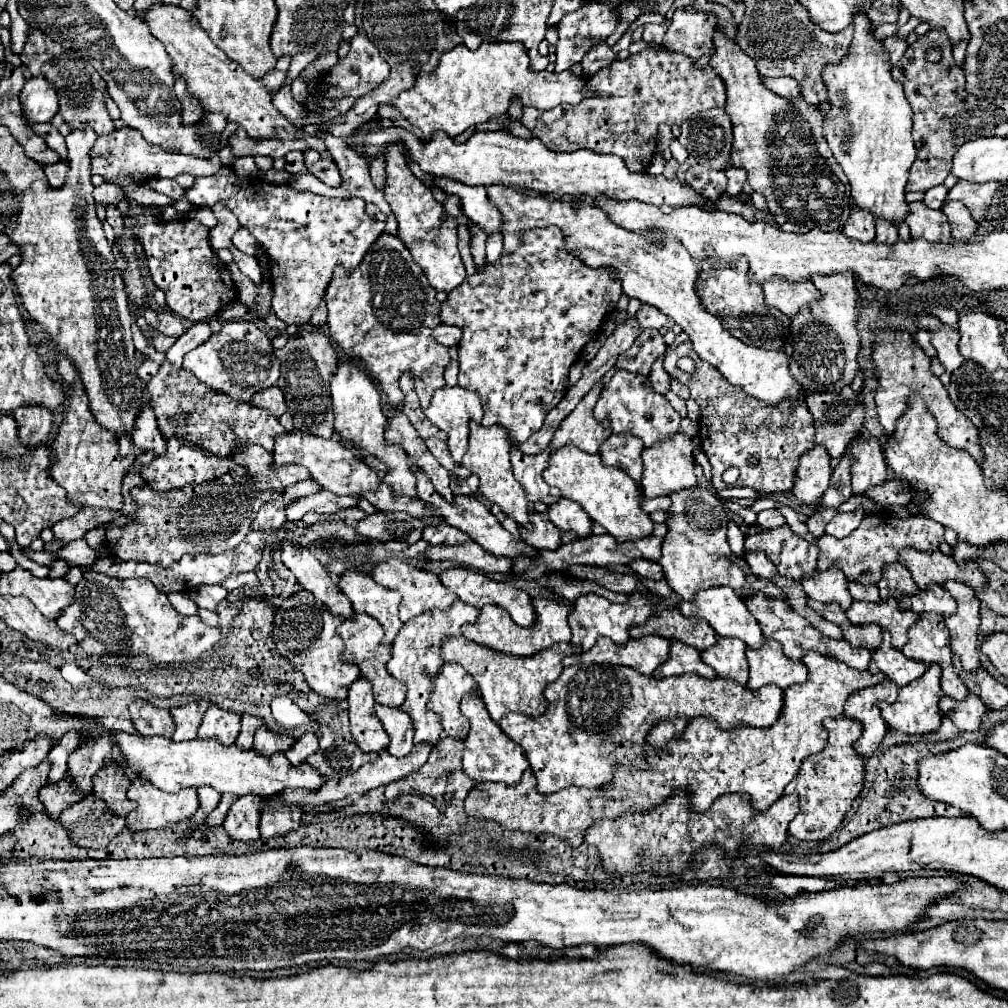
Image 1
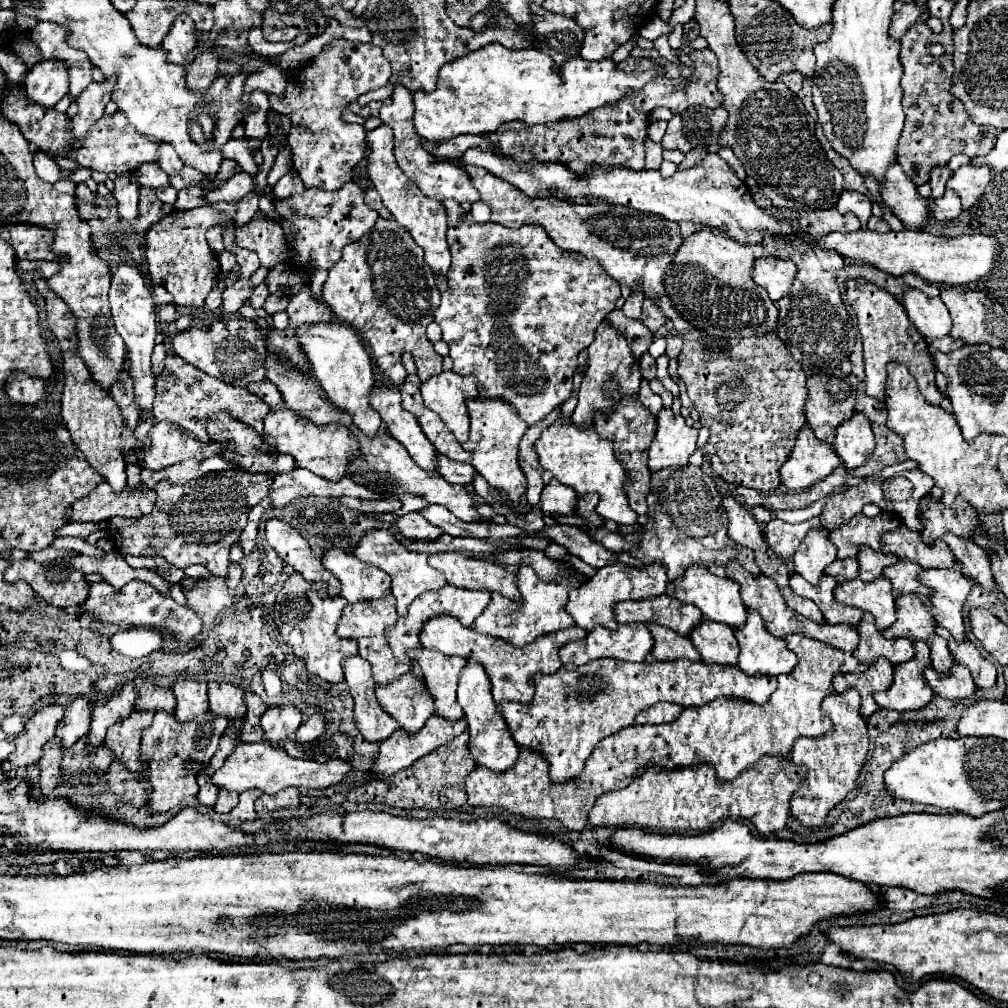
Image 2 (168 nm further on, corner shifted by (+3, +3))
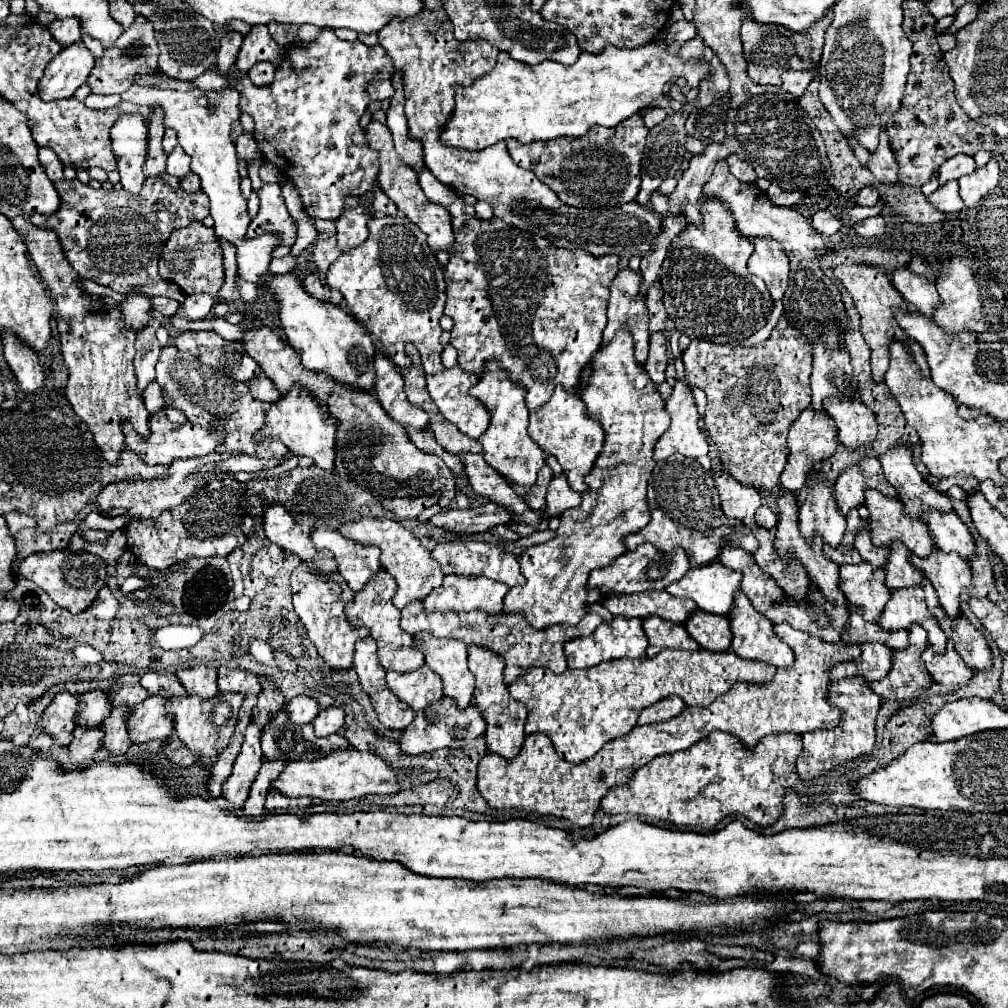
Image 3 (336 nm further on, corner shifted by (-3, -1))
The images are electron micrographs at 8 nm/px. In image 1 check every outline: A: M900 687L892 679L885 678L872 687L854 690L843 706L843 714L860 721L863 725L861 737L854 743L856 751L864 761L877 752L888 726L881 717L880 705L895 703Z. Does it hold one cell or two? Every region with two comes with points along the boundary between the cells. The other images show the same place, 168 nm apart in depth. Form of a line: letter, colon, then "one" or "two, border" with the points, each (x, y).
A: one

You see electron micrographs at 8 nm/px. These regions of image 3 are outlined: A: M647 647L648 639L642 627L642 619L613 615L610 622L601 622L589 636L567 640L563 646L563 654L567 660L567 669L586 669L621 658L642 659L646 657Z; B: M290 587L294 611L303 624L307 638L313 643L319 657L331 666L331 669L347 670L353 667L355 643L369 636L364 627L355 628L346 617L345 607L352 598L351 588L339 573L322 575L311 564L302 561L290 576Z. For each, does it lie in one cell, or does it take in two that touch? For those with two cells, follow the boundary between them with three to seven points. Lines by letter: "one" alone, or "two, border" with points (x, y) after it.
A: one
B: one

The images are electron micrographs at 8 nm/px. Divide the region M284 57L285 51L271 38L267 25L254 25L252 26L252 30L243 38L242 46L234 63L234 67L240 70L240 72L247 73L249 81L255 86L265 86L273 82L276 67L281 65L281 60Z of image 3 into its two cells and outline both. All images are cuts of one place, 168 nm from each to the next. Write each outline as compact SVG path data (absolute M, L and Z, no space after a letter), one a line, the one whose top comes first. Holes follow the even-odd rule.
M254 25L243 38L234 67L248 73L252 66L262 61L272 62L278 67L284 57L285 51L271 38L267 25Z
M262 61L252 66L247 75L255 86L265 86L273 82L275 73L276 66L272 62Z

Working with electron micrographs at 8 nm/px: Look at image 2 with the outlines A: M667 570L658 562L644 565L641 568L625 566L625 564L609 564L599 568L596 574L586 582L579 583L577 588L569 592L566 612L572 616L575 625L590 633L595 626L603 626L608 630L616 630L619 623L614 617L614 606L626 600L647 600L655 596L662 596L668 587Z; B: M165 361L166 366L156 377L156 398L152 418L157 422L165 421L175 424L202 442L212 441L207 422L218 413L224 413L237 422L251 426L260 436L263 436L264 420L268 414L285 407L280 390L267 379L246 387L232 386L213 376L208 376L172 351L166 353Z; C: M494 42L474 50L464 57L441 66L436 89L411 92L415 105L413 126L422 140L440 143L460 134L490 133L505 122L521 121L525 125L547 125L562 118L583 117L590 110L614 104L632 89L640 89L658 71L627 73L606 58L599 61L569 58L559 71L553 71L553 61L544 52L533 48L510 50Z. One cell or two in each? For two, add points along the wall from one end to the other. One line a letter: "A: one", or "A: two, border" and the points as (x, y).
A: one
B: two, border (244, 387), (259, 397), (271, 410)
C: one

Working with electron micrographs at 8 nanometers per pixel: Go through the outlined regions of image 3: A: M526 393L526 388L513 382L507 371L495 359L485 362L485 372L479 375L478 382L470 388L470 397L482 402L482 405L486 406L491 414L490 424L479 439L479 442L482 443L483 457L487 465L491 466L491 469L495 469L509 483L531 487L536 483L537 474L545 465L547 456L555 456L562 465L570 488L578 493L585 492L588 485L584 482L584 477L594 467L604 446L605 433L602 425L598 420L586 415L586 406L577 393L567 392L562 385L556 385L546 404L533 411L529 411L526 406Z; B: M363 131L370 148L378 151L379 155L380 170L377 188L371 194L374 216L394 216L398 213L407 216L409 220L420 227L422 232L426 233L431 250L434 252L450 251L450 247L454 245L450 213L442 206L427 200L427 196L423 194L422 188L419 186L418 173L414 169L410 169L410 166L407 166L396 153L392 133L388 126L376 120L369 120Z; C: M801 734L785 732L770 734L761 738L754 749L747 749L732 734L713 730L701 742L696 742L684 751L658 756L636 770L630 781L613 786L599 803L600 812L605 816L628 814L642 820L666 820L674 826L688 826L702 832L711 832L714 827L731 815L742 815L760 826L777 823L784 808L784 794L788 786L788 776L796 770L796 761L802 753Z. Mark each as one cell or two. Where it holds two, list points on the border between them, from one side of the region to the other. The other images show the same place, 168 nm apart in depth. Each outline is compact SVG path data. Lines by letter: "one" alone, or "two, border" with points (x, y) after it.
A: two, border (530, 411), (528, 414), (527, 433), (547, 455)
B: two, border (377, 187), (393, 202), (399, 212)
C: one

